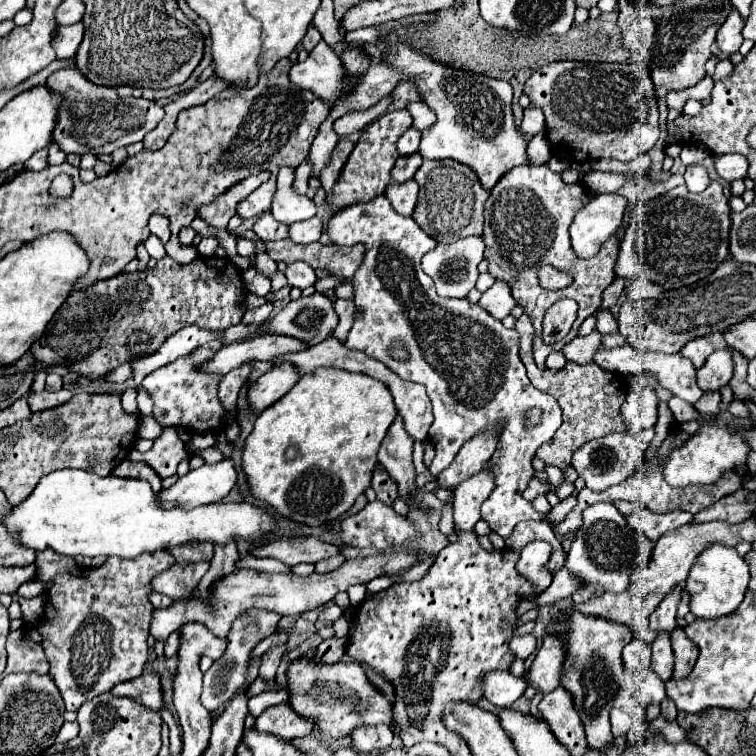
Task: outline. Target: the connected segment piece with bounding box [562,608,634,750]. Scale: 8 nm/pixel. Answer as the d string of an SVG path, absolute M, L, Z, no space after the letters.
M568 608L570 614L570 632L566 634L568 642L568 662L564 664L562 686L572 694L574 708L582 718L588 750L598 750L606 742L612 740L610 734L610 710L614 706L614 698L620 690L618 678L624 676L622 666L622 648L634 638L632 630L620 624L604 622L602 618L592 618L584 614L576 614Z

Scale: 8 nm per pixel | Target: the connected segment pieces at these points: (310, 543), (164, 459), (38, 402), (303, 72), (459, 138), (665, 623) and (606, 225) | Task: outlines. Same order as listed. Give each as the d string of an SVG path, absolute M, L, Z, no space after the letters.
M296 536L296 538L282 538L282 540L274 540L270 544L264 544L256 550L252 550L252 556L258 558L278 558L280 562L294 566L300 562L318 562L330 556L340 554L342 548L334 546L334 544L326 544L318 538L312 536Z
M164 428L162 436L154 440L152 450L140 454L136 450L132 450L128 454L128 460L132 462L144 462L148 466L152 466L152 470L160 476L160 478L168 478L176 474L178 464L188 458L188 450L184 448L182 440L176 436L174 428Z
M62 388L58 392L28 392L28 406L32 412L42 412L42 410L48 410L48 408L56 408L64 402L68 402L72 396L70 390Z
M322 40L310 52L306 62L292 66L290 82L298 88L314 92L324 102L336 102L350 78L342 66L342 60Z
M396 44L390 48L390 54L386 54L388 62L380 62L380 66L370 66L364 78L360 78L350 92L346 92L328 118L322 122L320 132L312 144L312 150L308 154L308 160L314 166L314 174L318 176L324 168L324 162L328 162L332 150L334 150L339 137L332 129L332 125L340 116L352 112L352 110L366 110L384 96L392 94L394 86L408 80L416 84L418 92L422 94L422 100L428 104L428 108L438 116L438 122L422 132L420 142L420 156L426 160L456 160L460 164L466 164L474 174L480 178L480 184L486 190L492 190L496 182L510 172L512 168L520 164L528 164L528 142L518 134L514 114L512 114L512 86L502 80L484 78L480 74L452 70L450 66L436 66L430 58L420 58L420 54L412 54L408 46Z
M676 584L666 596L664 600L658 604L658 608L652 612L650 616L650 628L652 630L668 630L672 632L676 626L676 608L680 604L682 598L682 584Z
M590 194L588 204L574 214L570 226L572 248L578 258L598 254L600 246L620 228L626 206L626 198L618 194Z

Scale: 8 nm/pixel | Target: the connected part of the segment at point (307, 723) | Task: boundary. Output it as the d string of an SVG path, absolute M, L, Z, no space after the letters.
M278 704L266 708L256 718L256 730L280 734L284 740L308 736L314 730L314 718L304 718L292 710L290 704Z

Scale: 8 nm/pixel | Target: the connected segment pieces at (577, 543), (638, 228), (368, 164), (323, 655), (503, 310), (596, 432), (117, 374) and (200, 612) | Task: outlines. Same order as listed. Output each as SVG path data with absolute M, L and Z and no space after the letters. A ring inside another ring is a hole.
M598 502L584 510L582 526L578 528L576 540L572 542L572 550L566 558L566 568L578 574L586 584L594 582L602 590L620 592L626 590L632 570L636 570L636 566L644 566L650 560L652 546L654 542L644 538L644 534L636 534L636 530L624 522L624 516L614 504Z
M712 182L702 194L692 194L686 186L678 186L650 202L638 202L630 210L630 224L620 242L614 272L618 278L644 278L664 290L688 286L730 260L728 234L730 206L718 182Z
M392 110L388 114L382 114L380 118L376 118L372 124L368 124L362 130L352 154L348 156L348 162L344 164L344 168L338 176L338 182L324 198L324 202L328 204L332 214L336 214L336 212L340 212L352 204L370 202L372 198L386 192L386 186L390 182L388 174L390 174L390 170L398 158L396 142L410 126L412 126L412 116L408 110Z
M347 638L325 639L317 647L315 655L309 660L314 663L333 664L338 662L345 653Z
M494 282L494 286L482 294L478 304L494 318L502 320L510 314L516 302L504 282Z
M522 314L516 322L516 330L520 334L520 358L524 362L524 366L528 368L528 378L530 382L542 390L552 394L554 398L562 398L558 400L562 410L564 410L564 424L558 428L558 432L554 434L554 438L546 444L540 446L540 450L536 452L536 456L546 462L546 464L554 464L560 470L570 466L572 454L576 452L576 448L580 448L584 442L592 440L592 438L602 438L604 434L610 432L624 432L626 424L622 420L620 414L620 406L626 398L628 392L628 384L624 378L620 378L618 374L612 374L600 366L596 366L594 362L590 364L576 364L576 362L566 362L564 370L560 372L552 372L552 370L538 370L532 362L532 322L526 314Z
M122 364L104 376L104 380L108 380L108 382L126 382L130 378L132 378L132 370L128 370L128 364ZM108 376L110 376L110 380L108 380Z
M396 552L396 554L384 554L384 556L372 556L372 558L354 558L346 560L338 570L328 574L312 572L308 576L296 576L296 574L266 574L256 570L236 570L228 576L220 578L212 588L208 596L194 594L184 600L174 600L168 608L156 608L152 610L150 620L150 634L156 640L166 640L174 630L182 626L186 620L202 620L202 624L214 632L220 638L226 638L228 626L242 616L250 608L268 608L282 616L290 614L302 614L308 610L314 610L322 604L328 604L334 600L338 592L346 592L352 584L368 584L370 580L378 576L394 576L402 572L404 568L410 568L418 560L412 552Z

